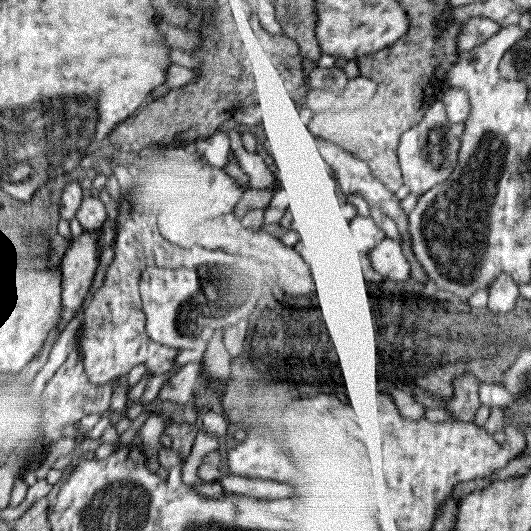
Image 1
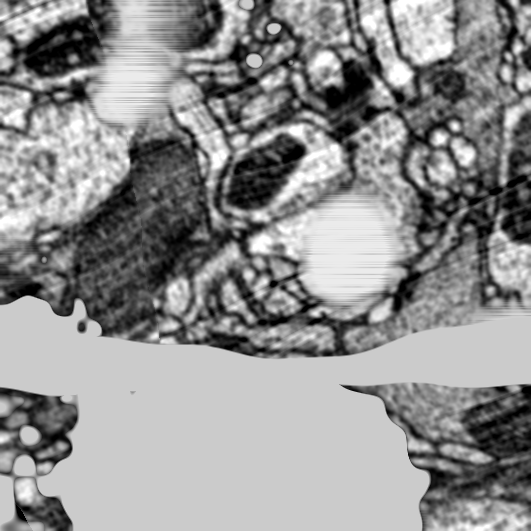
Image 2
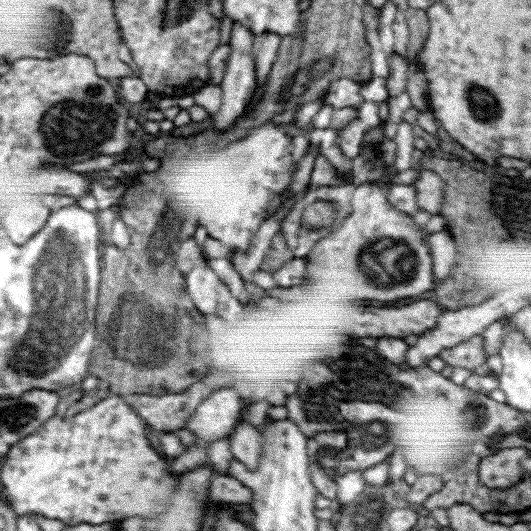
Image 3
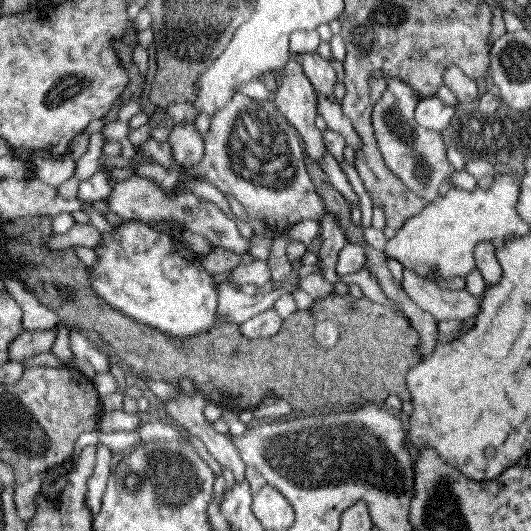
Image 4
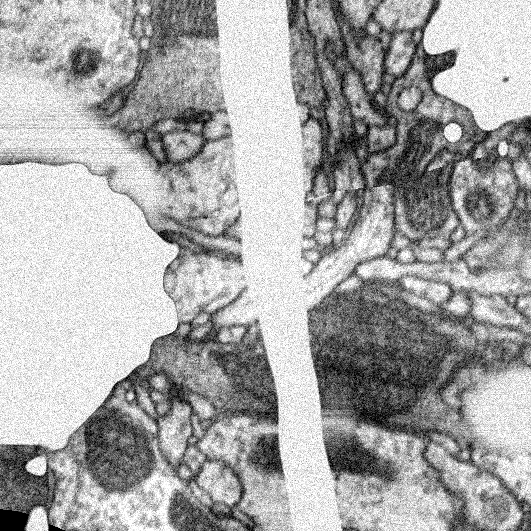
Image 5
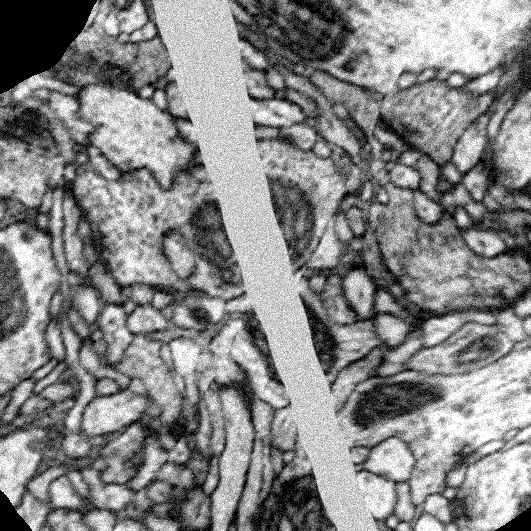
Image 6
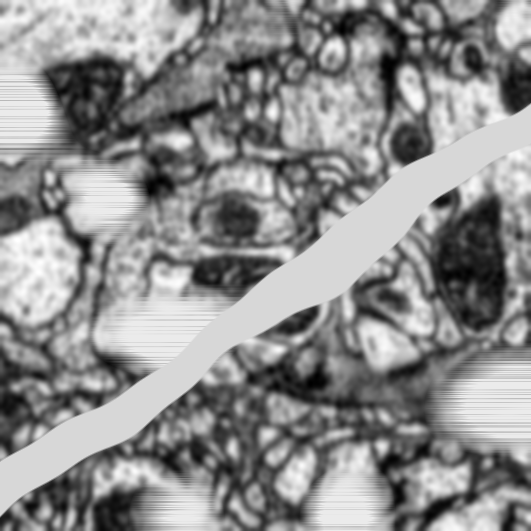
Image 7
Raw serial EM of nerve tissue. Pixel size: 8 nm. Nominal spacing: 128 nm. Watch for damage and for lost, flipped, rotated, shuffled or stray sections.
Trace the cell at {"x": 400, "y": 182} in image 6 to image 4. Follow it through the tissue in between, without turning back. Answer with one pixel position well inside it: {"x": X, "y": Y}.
{"x": 188, "y": 146}

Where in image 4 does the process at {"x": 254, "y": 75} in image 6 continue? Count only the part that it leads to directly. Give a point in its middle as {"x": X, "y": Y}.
{"x": 138, "y": 201}

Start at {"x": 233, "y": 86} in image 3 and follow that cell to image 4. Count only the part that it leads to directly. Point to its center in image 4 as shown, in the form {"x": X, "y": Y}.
{"x": 28, "y": 344}

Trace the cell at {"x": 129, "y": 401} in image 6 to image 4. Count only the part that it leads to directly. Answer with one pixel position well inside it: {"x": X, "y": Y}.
{"x": 275, "y": 514}

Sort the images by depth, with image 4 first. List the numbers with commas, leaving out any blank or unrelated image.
4, 3, 5, 2, 1, 7, 6

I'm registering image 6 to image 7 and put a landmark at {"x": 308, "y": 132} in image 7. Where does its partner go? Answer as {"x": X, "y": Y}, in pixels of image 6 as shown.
{"x": 398, "y": 242}

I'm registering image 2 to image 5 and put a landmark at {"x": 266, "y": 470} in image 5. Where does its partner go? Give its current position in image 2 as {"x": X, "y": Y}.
{"x": 99, "y": 138}

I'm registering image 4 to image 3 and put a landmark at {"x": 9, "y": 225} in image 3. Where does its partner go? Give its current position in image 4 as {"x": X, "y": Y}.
{"x": 284, "y": 516}

